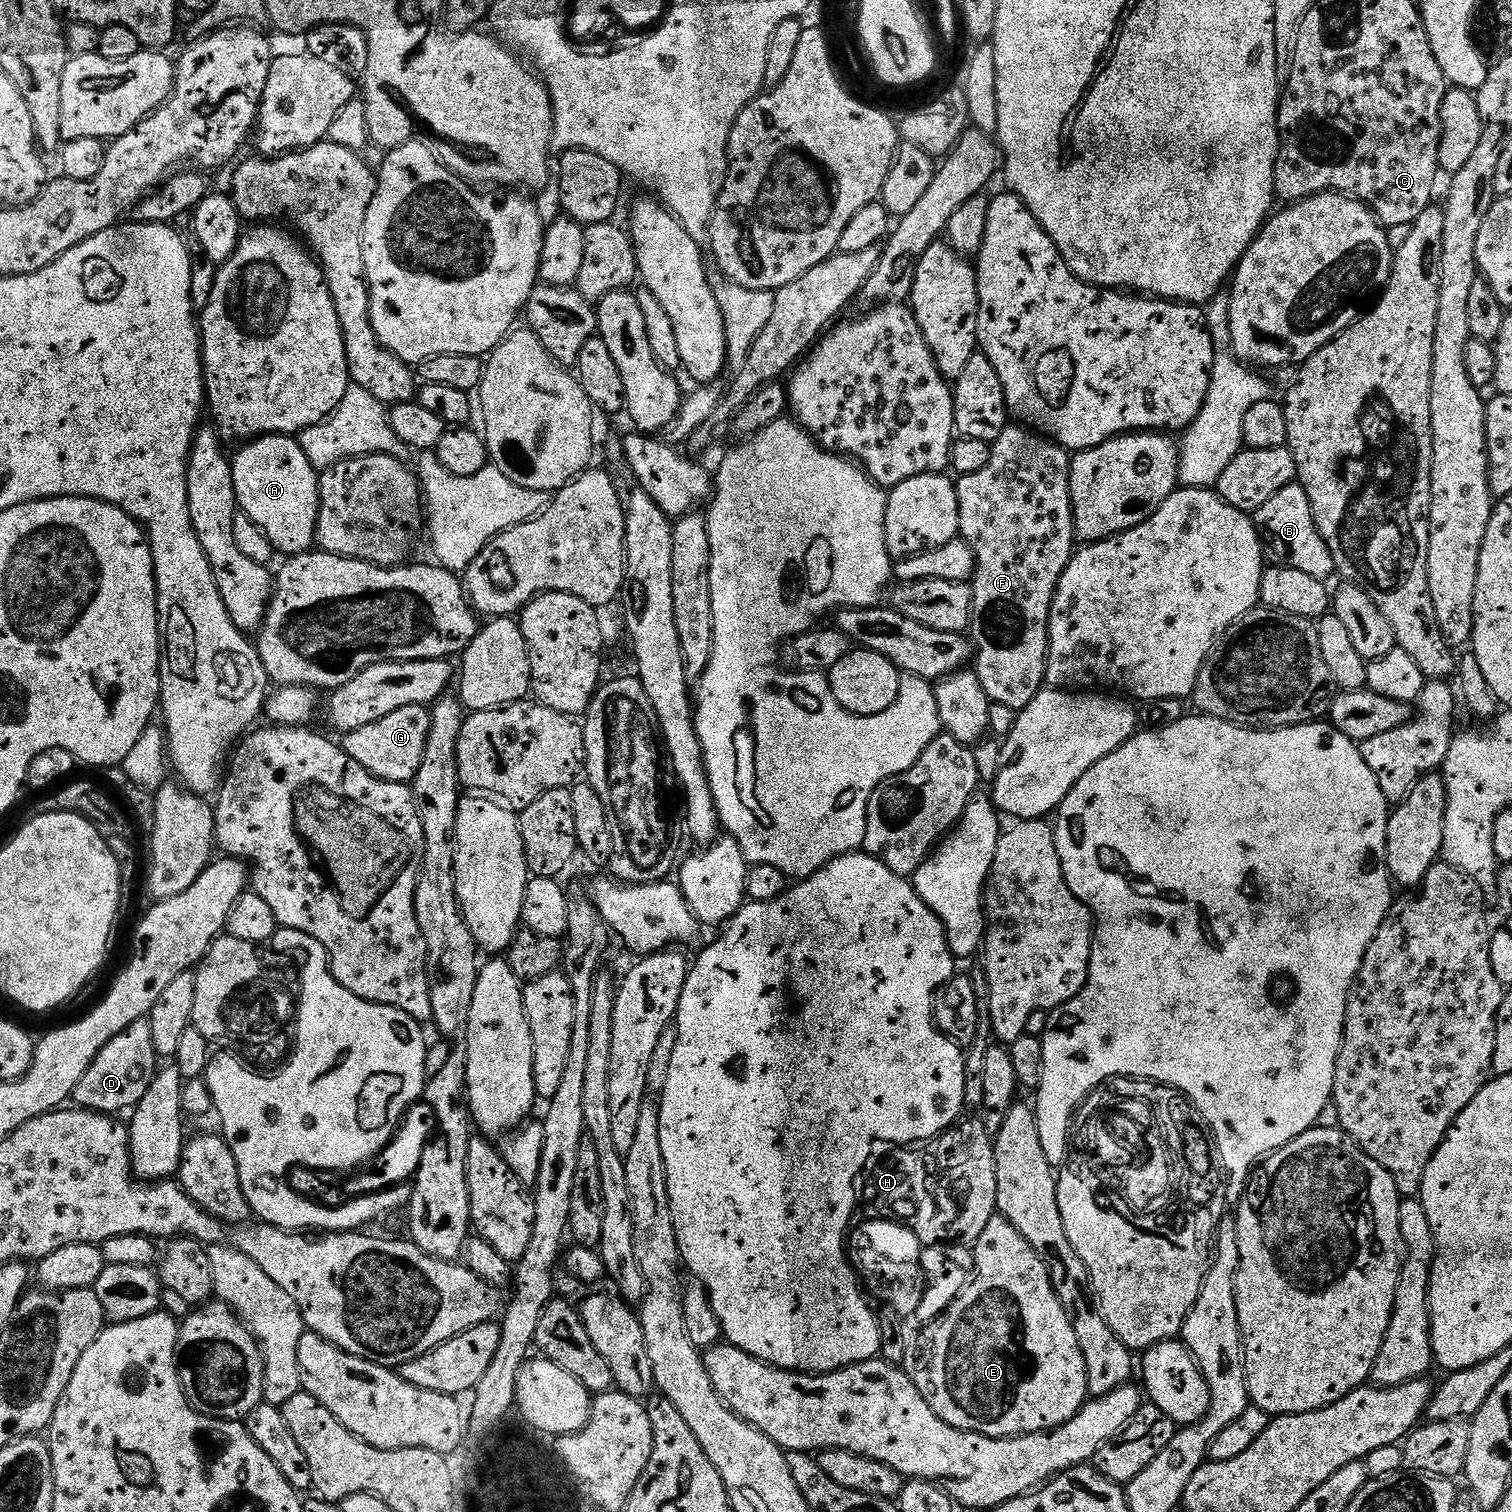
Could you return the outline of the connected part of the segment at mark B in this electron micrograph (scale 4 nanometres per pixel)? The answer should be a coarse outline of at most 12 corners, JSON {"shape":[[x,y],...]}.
{"shape":[[1287,484],[1254,513],[1272,564],[1325,582],[1334,554],[1310,498]]}

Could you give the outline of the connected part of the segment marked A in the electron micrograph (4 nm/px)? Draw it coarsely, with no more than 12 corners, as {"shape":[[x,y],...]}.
{"shape":[[299,439],[231,457],[239,511],[285,557],[316,544],[320,477]]}

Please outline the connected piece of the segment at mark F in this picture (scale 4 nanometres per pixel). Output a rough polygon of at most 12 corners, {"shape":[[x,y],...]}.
{"shape":[[1004,428],[955,481],[992,703],[1045,687],[1078,544],[1067,448]]}

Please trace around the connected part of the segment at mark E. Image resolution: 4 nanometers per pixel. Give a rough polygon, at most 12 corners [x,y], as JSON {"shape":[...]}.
{"shape":[[1008,1219],[911,1337],[930,1410],[1004,1440],[1089,1395],[1048,1266]]}

